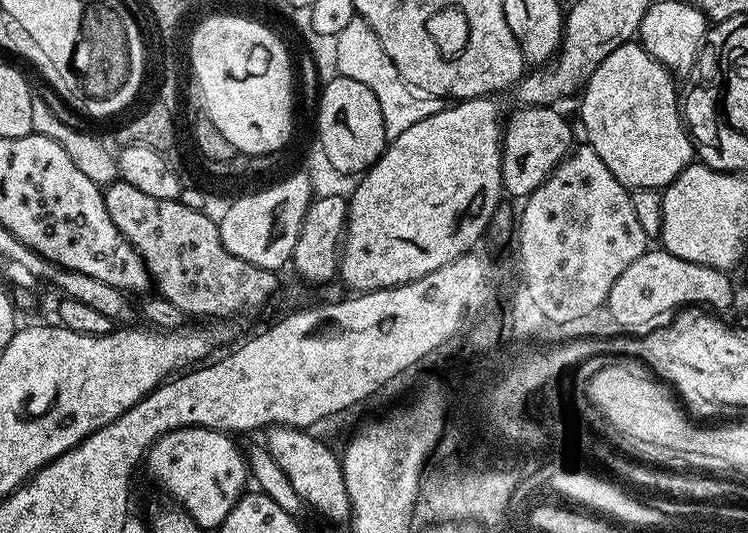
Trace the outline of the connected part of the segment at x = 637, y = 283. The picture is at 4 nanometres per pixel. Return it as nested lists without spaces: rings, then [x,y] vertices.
[[[646,250],[641,256],[638,257],[634,262],[630,262],[630,266],[626,266],[626,270],[622,270],[621,276],[615,280],[614,286],[610,286],[610,294],[608,295],[608,303],[606,305],[610,318],[614,318],[616,323],[616,328],[623,330],[628,334],[647,334],[656,331],[657,328],[661,327],[675,313],[677,310],[687,309],[689,306],[696,306],[692,304],[705,304],[705,309],[715,310],[717,313],[724,312],[732,304],[732,280],[727,271],[721,270],[719,268],[711,268],[710,266],[702,266],[698,262],[686,262],[686,258],[678,258],[674,254],[663,250],[657,250],[657,252],[652,252],[653,250]]]

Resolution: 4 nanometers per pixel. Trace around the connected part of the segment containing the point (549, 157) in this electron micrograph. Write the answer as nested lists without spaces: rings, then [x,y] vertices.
[[[520,106],[520,109],[518,109],[509,120],[507,117],[506,127],[502,132],[502,151],[504,153],[504,192],[507,193],[507,195],[520,196],[519,198],[528,197],[534,190],[538,190],[538,186],[542,186],[542,182],[546,182],[548,175],[559,166],[569,152],[573,151],[574,143],[572,144],[572,128],[568,125],[567,118],[564,117],[562,113],[555,112],[556,110],[557,109],[552,106]]]

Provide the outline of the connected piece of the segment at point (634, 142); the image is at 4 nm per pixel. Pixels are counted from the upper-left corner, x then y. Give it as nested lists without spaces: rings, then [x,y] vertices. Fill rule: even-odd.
[[[629,42],[618,46],[618,50],[614,50],[614,54],[610,54],[601,64],[596,67],[594,74],[590,74],[587,84],[582,89],[580,100],[580,120],[584,123],[584,132],[588,135],[586,140],[587,147],[594,150],[594,154],[598,154],[598,158],[602,158],[602,162],[606,162],[606,170],[610,170],[610,174],[614,174],[614,178],[618,178],[618,182],[629,190],[638,188],[654,188],[663,190],[674,182],[674,178],[678,178],[678,174],[682,174],[688,169],[688,165],[693,163],[694,149],[692,147],[692,137],[688,134],[688,129],[682,119],[682,108],[678,103],[678,92],[676,96],[676,84],[673,73],[667,68],[663,68],[655,58],[649,54],[644,45],[639,42]]]

